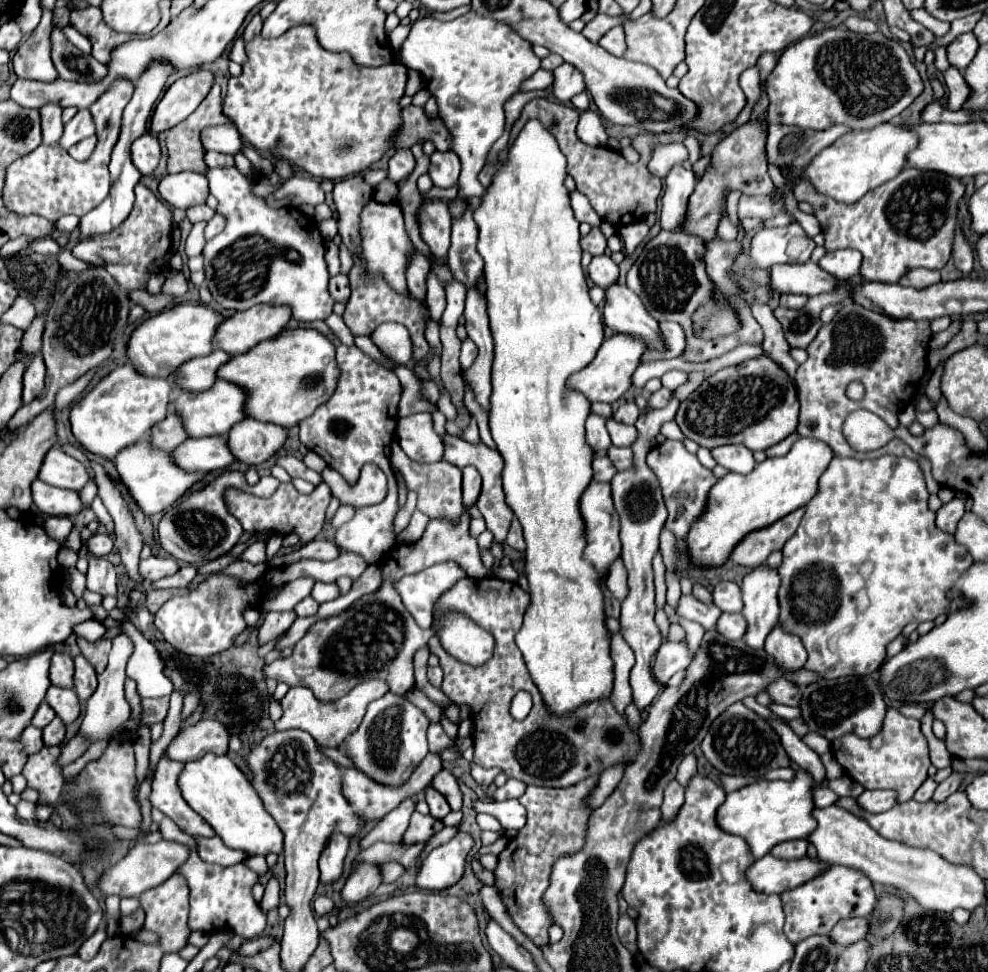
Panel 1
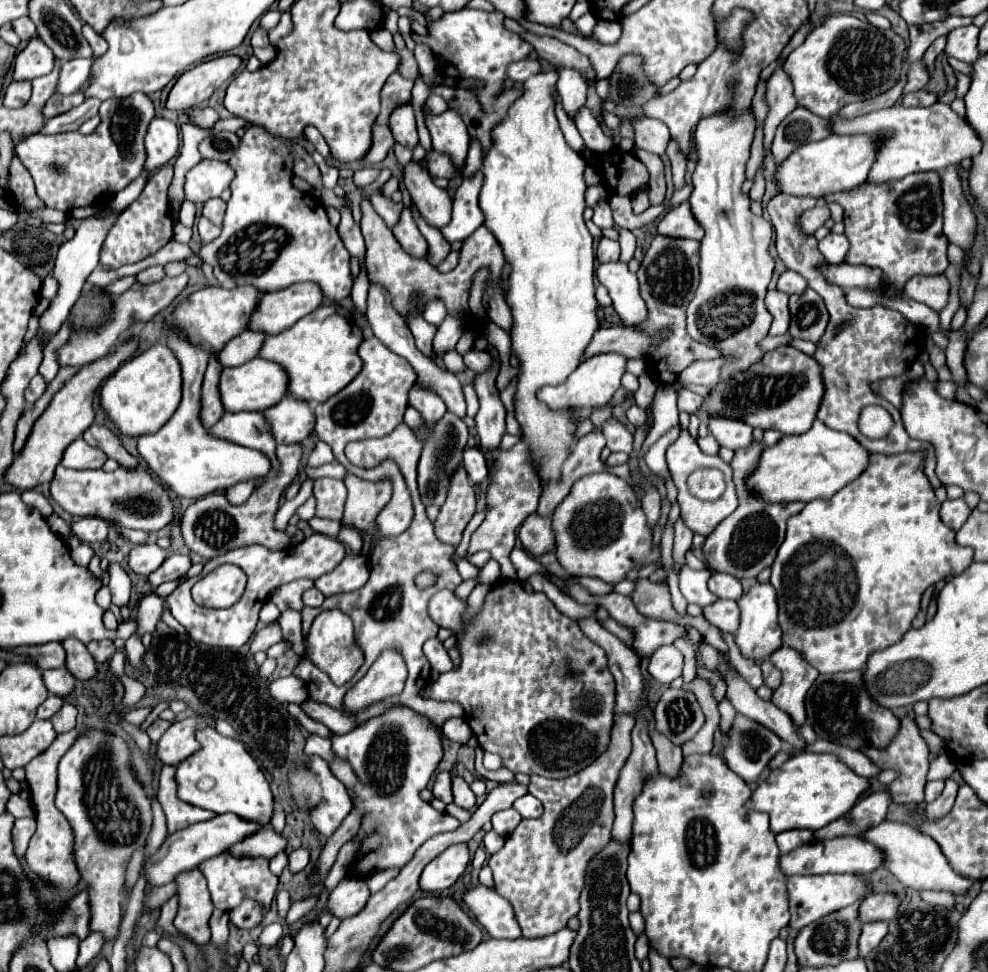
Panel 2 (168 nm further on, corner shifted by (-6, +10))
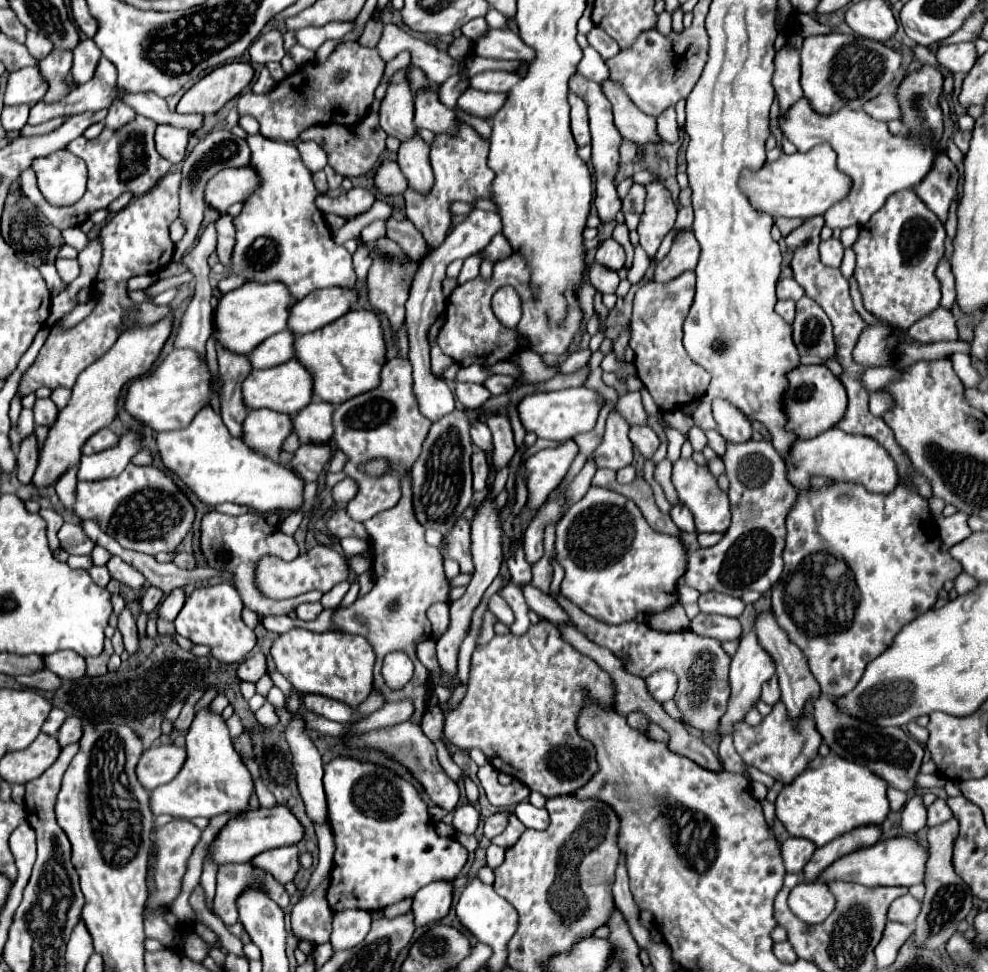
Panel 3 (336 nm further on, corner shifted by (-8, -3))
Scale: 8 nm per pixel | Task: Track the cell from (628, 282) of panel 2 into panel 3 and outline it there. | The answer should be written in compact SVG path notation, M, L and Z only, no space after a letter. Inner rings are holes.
M593 264L593 266L587 270L587 276L589 276L591 284L595 286L595 290L599 290L599 292L609 292L609 294L615 294L615 290L617 290L617 284L619 284L619 276L617 276L617 272L613 272L613 270L607 270L605 266Z

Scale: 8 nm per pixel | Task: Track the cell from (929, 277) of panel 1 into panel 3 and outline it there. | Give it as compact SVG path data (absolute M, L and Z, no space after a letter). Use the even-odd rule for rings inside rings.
M943 306L929 312L925 318L919 318L907 330L907 334L921 344L939 342L939 340L957 340L959 338L957 320L955 320L953 312L949 308L943 308Z

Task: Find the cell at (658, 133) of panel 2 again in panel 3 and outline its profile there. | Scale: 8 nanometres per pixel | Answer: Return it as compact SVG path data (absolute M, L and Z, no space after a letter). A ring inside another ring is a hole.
M607 80L603 84L603 92L607 100L613 104L613 118L617 130L625 140L635 144L661 144L661 136L655 128L655 118L643 114L629 98L623 94L623 88L617 82Z

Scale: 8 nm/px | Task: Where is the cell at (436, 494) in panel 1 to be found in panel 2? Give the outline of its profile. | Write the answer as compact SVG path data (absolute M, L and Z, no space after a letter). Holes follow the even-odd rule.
M463 467L451 479L449 495L441 513L435 521L435 535L441 543L457 547L461 543L463 531L475 513L475 491Z

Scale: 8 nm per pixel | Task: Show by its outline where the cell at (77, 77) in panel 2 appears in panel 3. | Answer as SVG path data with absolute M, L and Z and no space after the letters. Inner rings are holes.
M83 38L79 42L79 46L73 50L73 68L71 68L71 78L75 86L81 86L93 78L99 56L101 52L91 38Z

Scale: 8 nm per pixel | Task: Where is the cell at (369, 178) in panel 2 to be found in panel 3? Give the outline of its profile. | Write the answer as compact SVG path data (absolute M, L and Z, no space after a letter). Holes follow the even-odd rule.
M351 188L349 192L341 194L339 198L329 198L325 194L319 194L315 204L321 212L333 212L337 216L347 214L363 214L367 212L375 202L375 194L367 188Z

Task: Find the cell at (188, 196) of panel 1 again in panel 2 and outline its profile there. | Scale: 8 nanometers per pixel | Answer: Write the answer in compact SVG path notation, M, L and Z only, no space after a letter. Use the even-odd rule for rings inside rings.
M201 161L187 173L185 199L193 203L203 203L213 197L221 197L233 177L235 173L231 165L221 161Z

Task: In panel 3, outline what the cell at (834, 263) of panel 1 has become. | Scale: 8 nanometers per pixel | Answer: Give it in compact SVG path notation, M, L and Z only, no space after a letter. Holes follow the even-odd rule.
M829 238L829 240L821 242L819 252L821 252L821 262L825 266L831 266L831 268L839 268L841 266L841 260L843 260L843 244L839 240Z

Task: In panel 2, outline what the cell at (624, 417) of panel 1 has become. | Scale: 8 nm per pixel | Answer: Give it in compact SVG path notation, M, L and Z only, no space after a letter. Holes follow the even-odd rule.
M633 403L633 405L627 409L627 419L629 419L631 425L643 427L643 425L647 423L647 413L645 413L641 407L637 407L637 405Z

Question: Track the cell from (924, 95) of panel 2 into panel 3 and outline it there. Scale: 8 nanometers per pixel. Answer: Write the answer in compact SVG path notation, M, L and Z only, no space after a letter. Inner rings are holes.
M883 92L879 98L875 98L875 102L867 102L867 106L863 110L883 122L901 118L901 106L897 102L897 96L891 92Z

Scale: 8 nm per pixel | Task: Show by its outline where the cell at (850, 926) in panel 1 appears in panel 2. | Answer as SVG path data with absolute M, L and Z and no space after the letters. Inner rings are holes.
M871 893L859 907L861 921L887 921L897 915L901 899L895 893Z

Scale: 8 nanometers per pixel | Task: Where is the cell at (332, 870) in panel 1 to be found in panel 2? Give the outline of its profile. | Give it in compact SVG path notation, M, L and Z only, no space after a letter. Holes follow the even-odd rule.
M305 755L305 761L309 761L309 769L317 773L323 789L321 805L317 805L317 809L311 809L311 821L319 833L329 837L351 811L351 799L345 791L345 785L333 777L327 761L317 755Z

